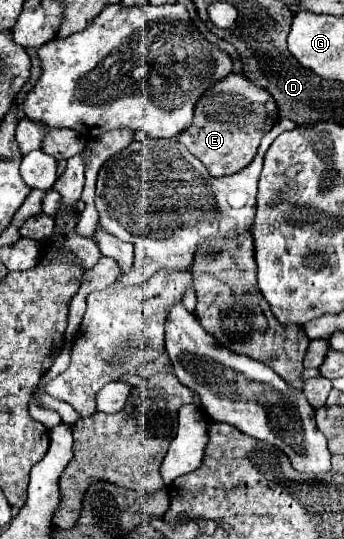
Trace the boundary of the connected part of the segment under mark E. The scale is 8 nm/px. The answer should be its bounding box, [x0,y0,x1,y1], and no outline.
[179,73,277,177]

